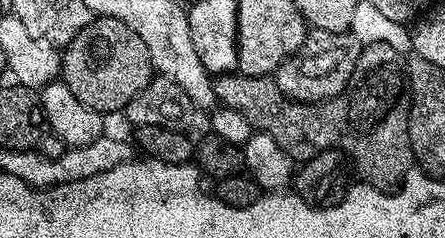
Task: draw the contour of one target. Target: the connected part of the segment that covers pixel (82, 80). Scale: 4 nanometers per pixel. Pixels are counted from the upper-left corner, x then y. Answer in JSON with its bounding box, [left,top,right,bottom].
[60,16,156,115]

